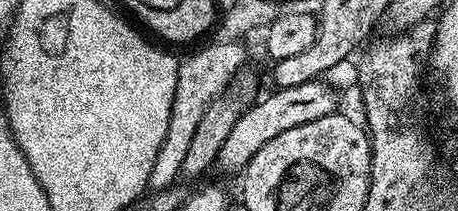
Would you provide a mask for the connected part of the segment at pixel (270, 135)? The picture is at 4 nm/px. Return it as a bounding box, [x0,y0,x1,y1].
[216,80,339,175]

